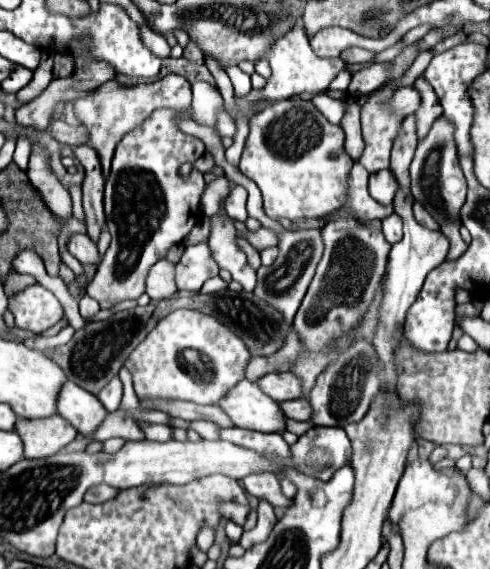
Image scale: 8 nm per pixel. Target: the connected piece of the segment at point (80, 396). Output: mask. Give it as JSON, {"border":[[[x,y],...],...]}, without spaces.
{"border":[[[69,380],[63,384],[57,396],[57,412],[69,420],[79,434],[91,434],[97,430],[97,426],[107,416],[107,410],[103,404],[93,396],[91,392],[85,392],[77,384],[71,384]]]}

